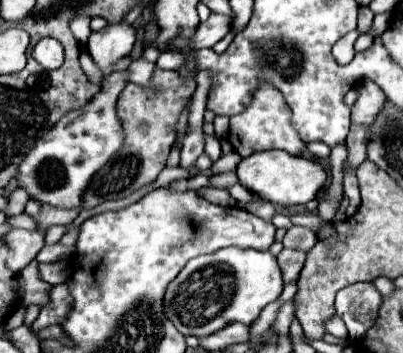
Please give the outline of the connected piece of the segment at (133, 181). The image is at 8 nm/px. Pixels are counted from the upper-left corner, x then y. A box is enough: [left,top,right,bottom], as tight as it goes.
[26,70,196,230]

